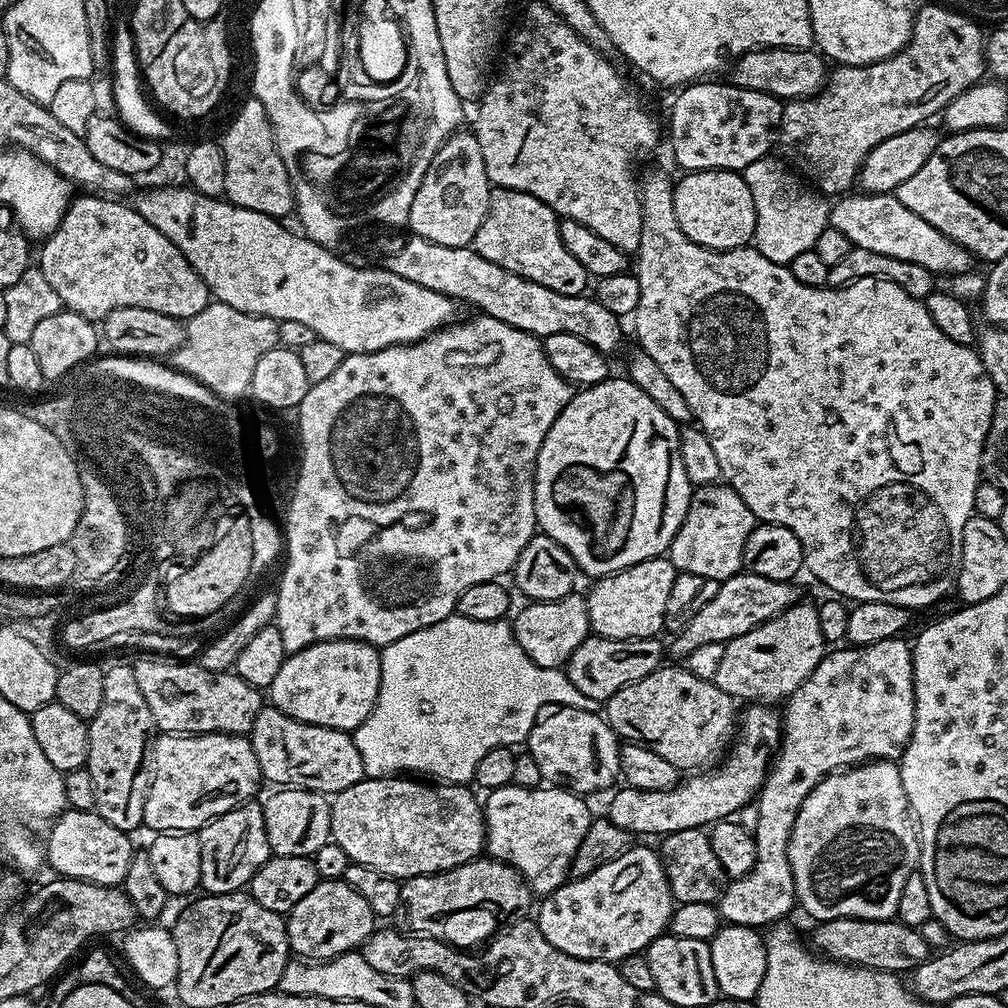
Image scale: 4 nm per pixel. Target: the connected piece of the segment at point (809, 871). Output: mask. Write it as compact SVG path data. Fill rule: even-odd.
M869 760L863 764L849 766L839 772L833 772L831 776L826 776L818 782L818 786L814 786L814 790L810 790L810 794L806 798L806 802L802 802L802 806L798 810L798 818L794 818L794 830L790 834L790 842L788 843L788 857L790 858L790 870L794 874L794 886L796 887L796 899L799 907L805 908L810 915L813 916L813 921L823 922L826 920L837 920L838 918L858 918L859 920L890 920L893 919L898 910L898 897L902 895L902 886L906 883L906 878L910 878L910 874L917 871L920 863L920 838L918 835L917 825L914 823L912 809L908 806L908 799L906 798L906 790L902 786L902 774L900 773L900 766L896 760Z

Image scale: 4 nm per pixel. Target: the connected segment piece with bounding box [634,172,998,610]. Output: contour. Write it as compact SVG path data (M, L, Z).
M656 172L653 176L648 176L645 180L642 180L642 191L640 194L643 208L642 242L640 243L640 248L634 254L634 274L638 278L638 286L640 287L638 310L634 314L636 336L640 339L640 342L638 342L639 347L646 354L650 354L650 358L654 358L654 362L658 362L658 366L662 366L662 370L666 373L666 378L670 378L670 382L674 382L674 386L682 394L682 398L686 398L686 402L690 402L690 410L695 423L706 434L706 438L710 438L710 446L714 446L714 455L718 457L718 466L720 467L723 483L739 494L742 502L746 502L746 506L752 511L752 515L756 517L759 523L786 526L786 530L790 530L790 534L794 534L794 538L798 538L798 542L802 546L802 554L804 555L804 568L807 571L812 571L813 578L821 580L832 591L829 593L835 594L848 602L893 604L899 608L907 608L909 610L928 608L931 604L938 603L948 591L951 593L956 587L956 575L960 573L960 563L962 562L962 546L964 545L966 522L971 520L974 515L974 490L982 482L980 470L982 450L986 442L986 434L990 430L994 406L998 399L994 382L990 378L990 374L986 374L979 355L969 345L950 342L950 338L946 338L946 334L942 334L942 330L938 330L938 326L934 326L934 318L930 318L924 301L910 298L910 294L906 294L906 290L902 290L902 286L898 286L889 280L862 278L861 280L855 280L852 284L847 284L844 288L802 286L802 282L798 282L798 278L794 278L791 267L778 262L770 262L770 258L766 258L754 246L731 248L725 252L719 252L713 248L702 246L698 242L690 242L690 238L686 238L686 234L682 234L682 230L676 221L674 198L672 197L673 187L673 177L668 177L664 172Z

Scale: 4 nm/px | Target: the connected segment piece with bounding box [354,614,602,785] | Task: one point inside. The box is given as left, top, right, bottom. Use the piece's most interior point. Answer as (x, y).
(449, 693)

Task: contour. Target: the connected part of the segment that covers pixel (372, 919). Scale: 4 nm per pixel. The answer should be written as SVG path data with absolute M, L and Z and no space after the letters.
M321 880L286 914L286 923L289 949L305 961L319 962L359 949L376 931L378 918L354 886L344 880Z

